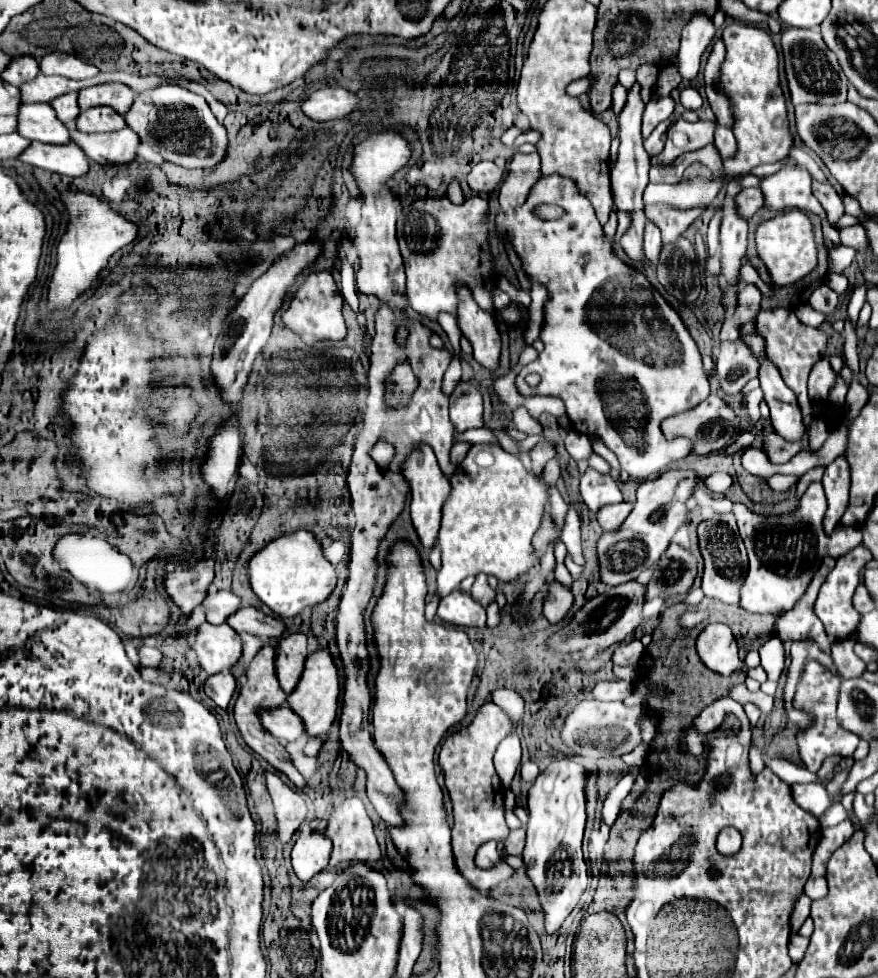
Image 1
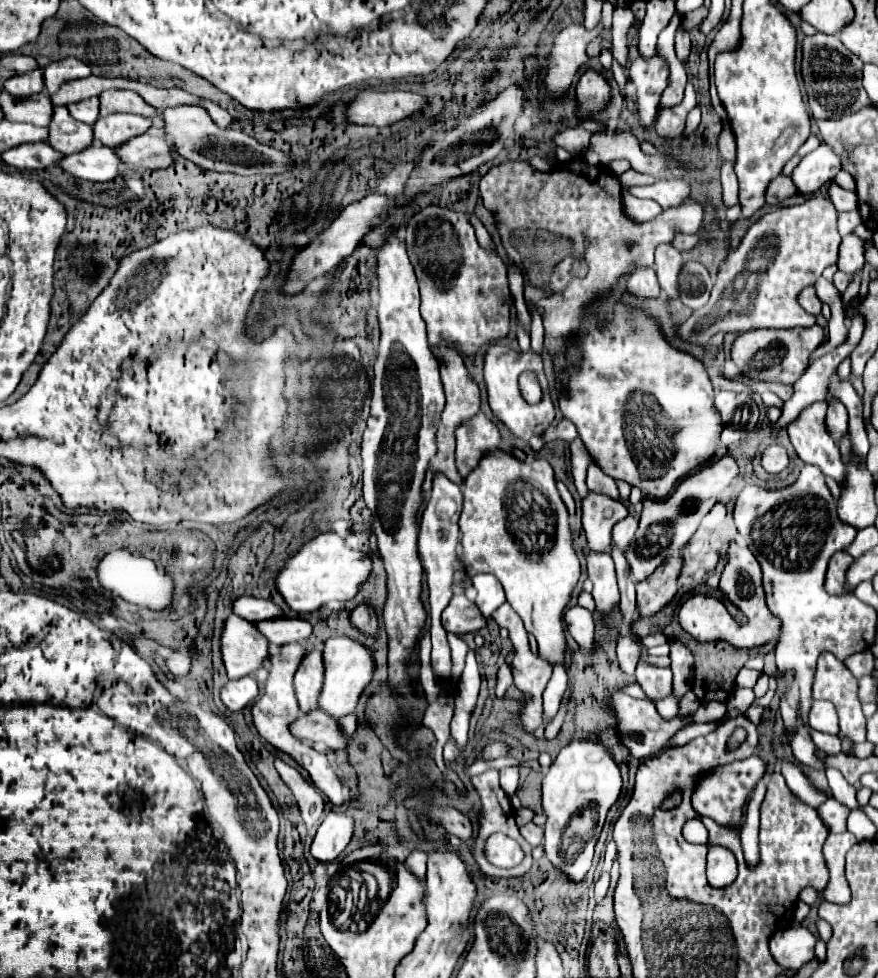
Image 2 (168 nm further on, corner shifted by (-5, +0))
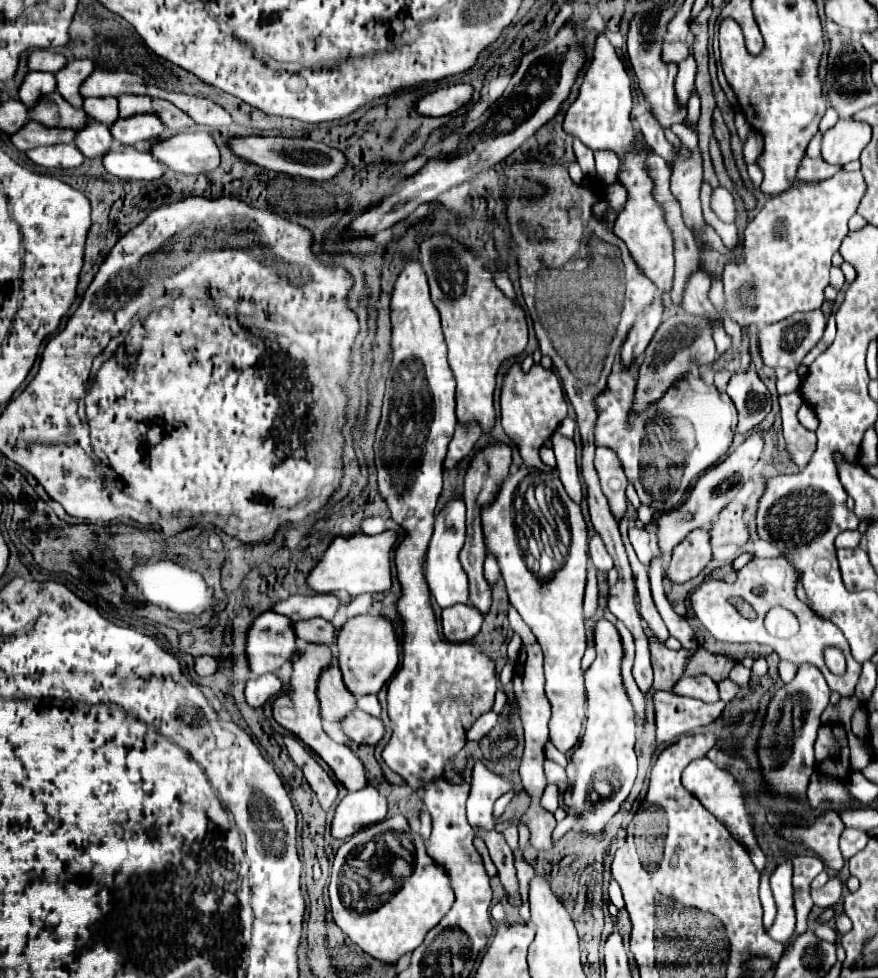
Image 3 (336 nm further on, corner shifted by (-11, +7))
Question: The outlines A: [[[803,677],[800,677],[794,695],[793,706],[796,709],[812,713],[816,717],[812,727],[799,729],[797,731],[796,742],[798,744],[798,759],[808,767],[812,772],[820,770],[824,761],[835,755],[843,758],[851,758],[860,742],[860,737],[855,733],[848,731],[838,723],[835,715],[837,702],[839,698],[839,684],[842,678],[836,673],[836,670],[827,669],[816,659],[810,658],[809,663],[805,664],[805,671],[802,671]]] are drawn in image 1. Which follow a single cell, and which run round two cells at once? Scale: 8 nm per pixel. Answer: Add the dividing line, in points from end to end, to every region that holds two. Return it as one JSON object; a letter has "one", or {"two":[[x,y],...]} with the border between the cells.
{"A":"one"}

